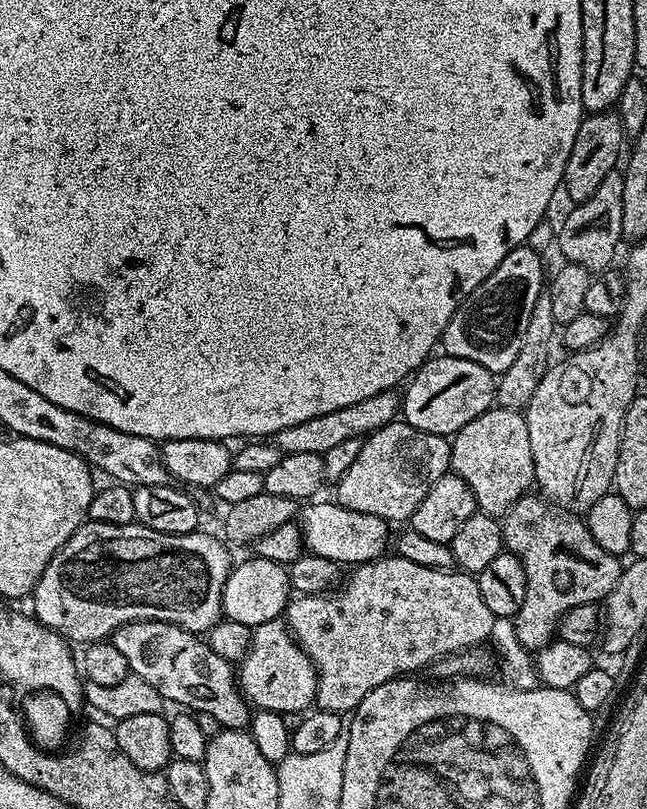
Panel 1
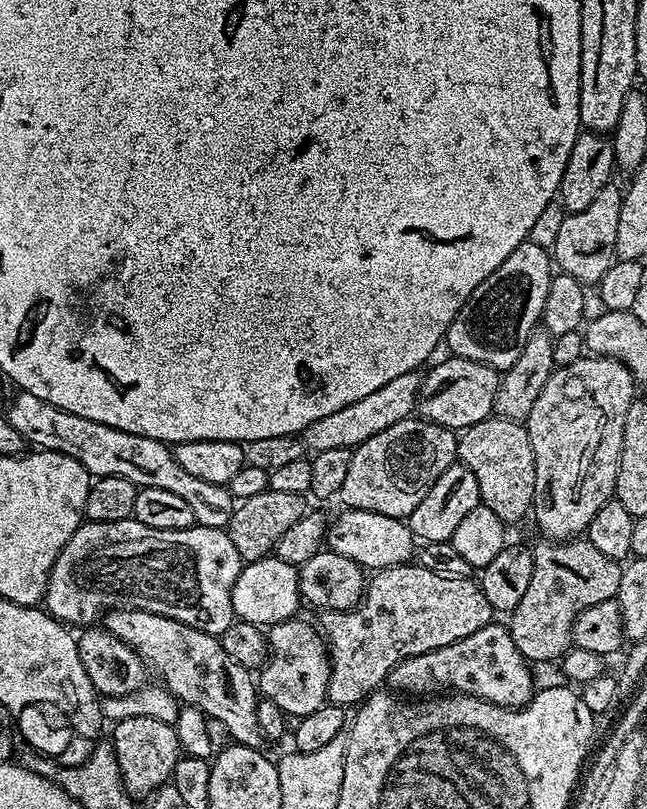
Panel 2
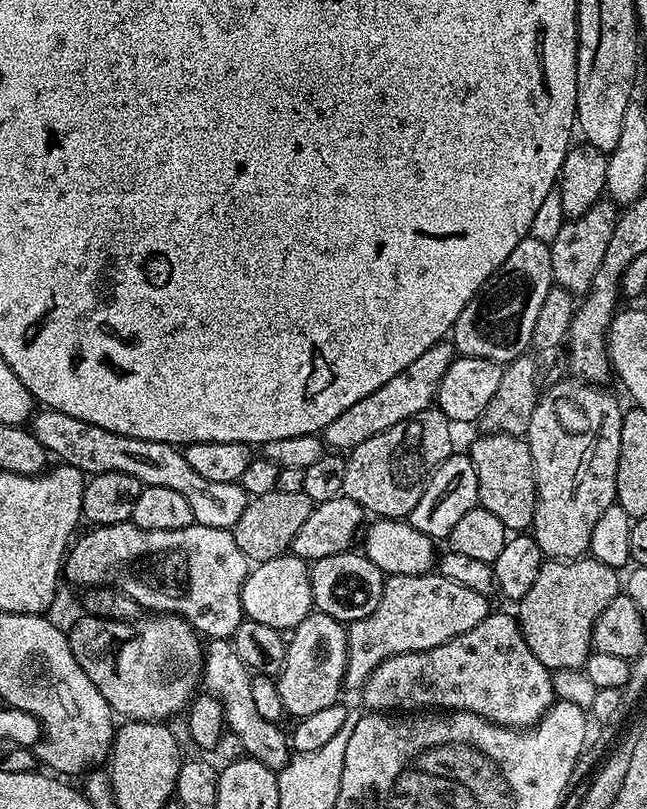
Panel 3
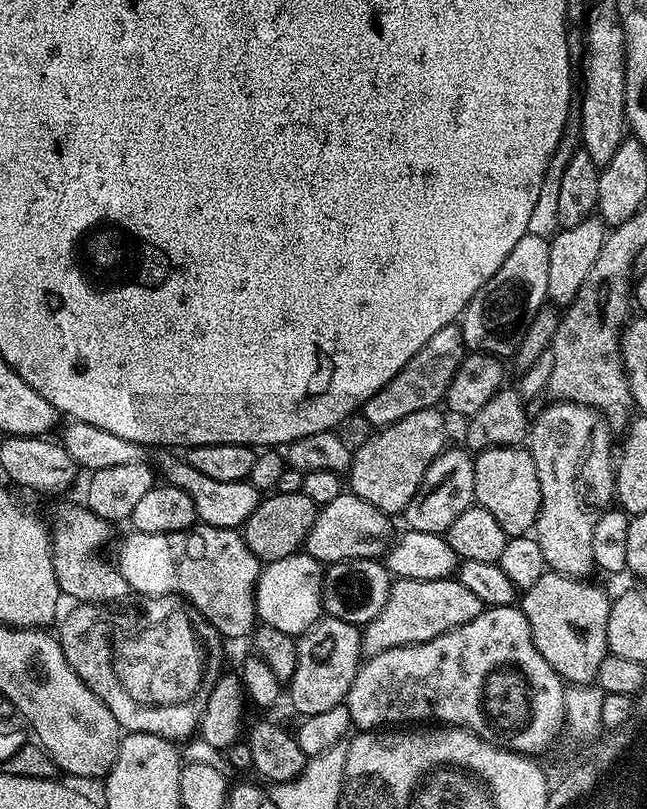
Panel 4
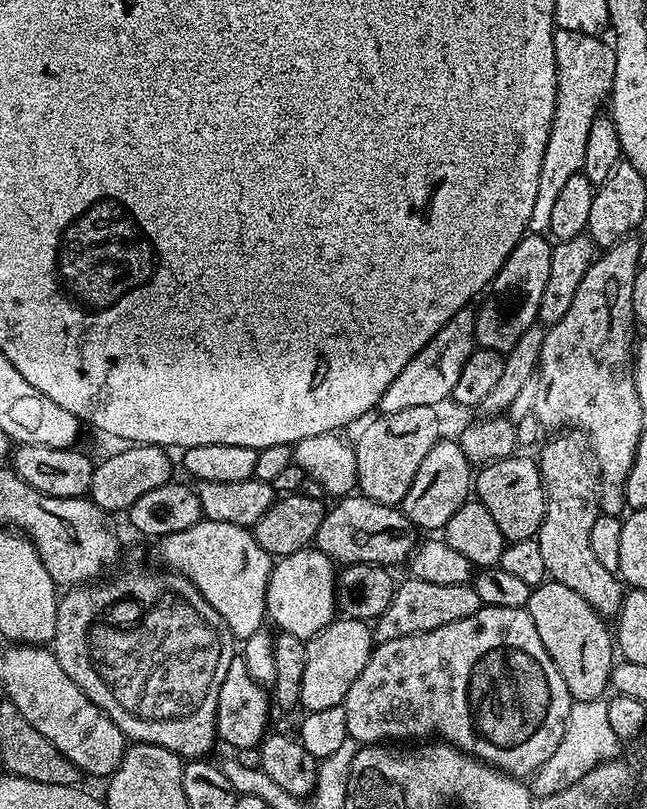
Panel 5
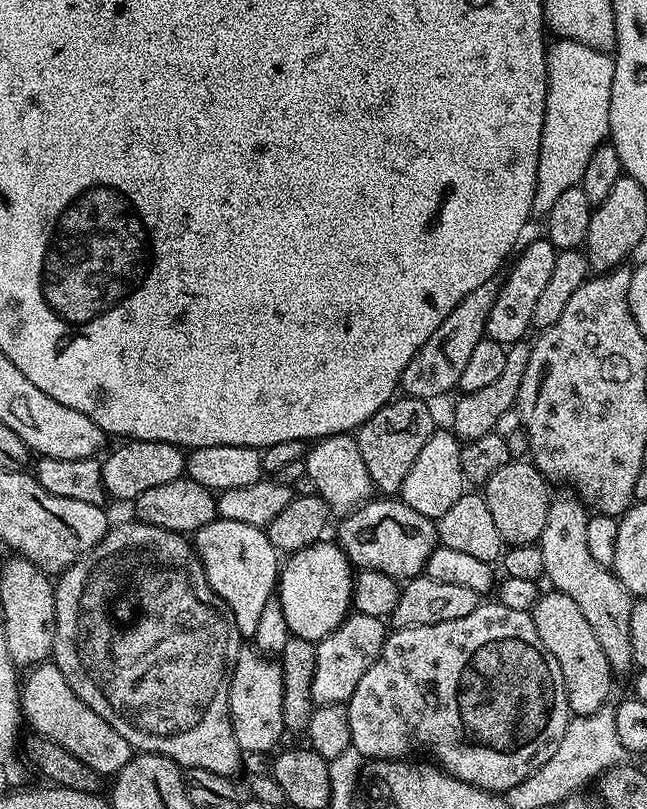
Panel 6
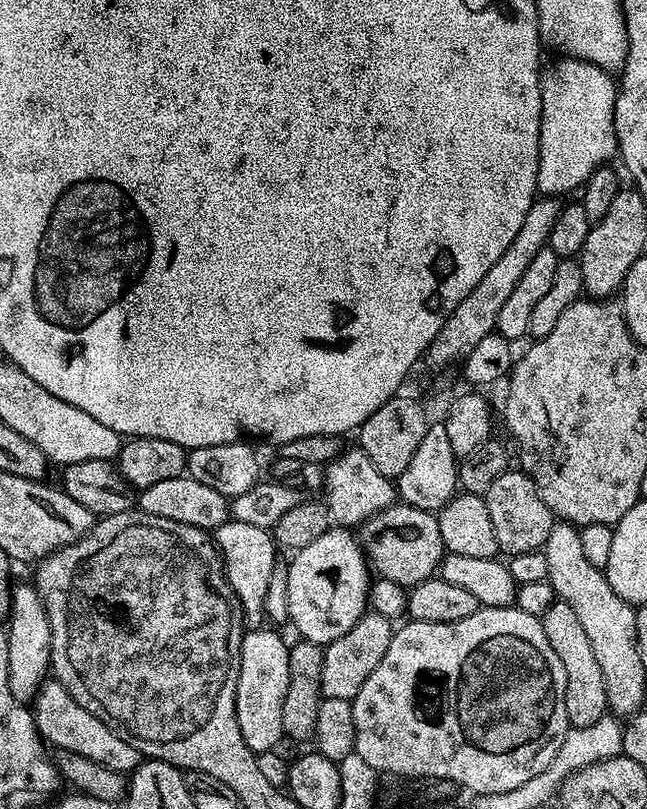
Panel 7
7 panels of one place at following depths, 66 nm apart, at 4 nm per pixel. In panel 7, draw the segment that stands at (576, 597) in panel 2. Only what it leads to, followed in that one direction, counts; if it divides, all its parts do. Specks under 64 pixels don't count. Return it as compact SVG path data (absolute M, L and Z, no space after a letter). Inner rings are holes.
M562 599L546 610L542 617L546 638L554 646L554 654L562 658L562 670L566 670L566 718L573 728L591 726L602 717L609 715L610 709L606 698L606 682L602 682L602 669L594 659L594 650L590 638L586 638L586 629L574 614L573 608Z

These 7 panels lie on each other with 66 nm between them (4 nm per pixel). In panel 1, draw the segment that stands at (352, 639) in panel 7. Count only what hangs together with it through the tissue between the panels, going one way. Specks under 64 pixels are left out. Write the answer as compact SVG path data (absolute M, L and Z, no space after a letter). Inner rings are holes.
M280 618L252 629L248 652L238 664L238 683L249 705L265 712L300 714L311 709L316 699L316 668Z

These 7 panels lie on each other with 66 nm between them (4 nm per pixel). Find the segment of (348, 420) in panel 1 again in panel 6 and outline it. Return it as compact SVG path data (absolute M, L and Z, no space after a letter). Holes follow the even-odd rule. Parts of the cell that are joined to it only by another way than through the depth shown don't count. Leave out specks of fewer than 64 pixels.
M499 279L488 280L482 286L478 286L478 290L466 294L466 298L462 298L462 302L458 302L458 306L450 310L442 326L438 326L438 330L434 330L434 334L426 338L426 342L420 347L410 366L406 366L400 379L403 395L432 402L435 396L444 396L451 388L455 389L459 385L462 369L474 351L474 346L478 346L478 342L485 339L486 318L490 318L490 310L494 306L496 291L500 286Z

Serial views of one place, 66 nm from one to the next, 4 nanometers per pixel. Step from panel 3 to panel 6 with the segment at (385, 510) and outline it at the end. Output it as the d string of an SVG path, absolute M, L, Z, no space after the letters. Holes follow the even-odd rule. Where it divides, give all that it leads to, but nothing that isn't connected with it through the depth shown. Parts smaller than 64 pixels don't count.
M401 395L381 406L355 433L358 450L377 493L399 493L402 482L406 482L406 474L410 474L410 466L414 466L414 458L418 458L422 446L426 446L426 438L437 431L438 424L432 421L428 408L431 407L425 401Z

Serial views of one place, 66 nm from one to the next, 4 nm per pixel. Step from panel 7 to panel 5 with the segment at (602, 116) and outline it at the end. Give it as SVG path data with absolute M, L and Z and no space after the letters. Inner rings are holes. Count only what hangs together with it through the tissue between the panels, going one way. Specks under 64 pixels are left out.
M557 28L554 32L555 66L558 78L554 122L551 123L550 138L547 139L546 153L542 158L541 177L538 178L537 197L534 198L528 232L540 235L548 232L555 199L558 198L559 191L563 189L567 179L580 172L590 126L599 115L603 100L605 103L611 93L614 68L617 65L616 50L611 43L606 44L602 41L601 37L576 30Z

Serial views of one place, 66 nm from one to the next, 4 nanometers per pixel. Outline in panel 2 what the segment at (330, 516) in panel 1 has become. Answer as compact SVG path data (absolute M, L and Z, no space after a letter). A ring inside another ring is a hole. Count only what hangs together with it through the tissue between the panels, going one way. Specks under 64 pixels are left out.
M357 508L341 513L341 516L333 524L331 521L326 528L326 544L334 554L352 559L365 570L379 570L407 564L417 555L418 541L404 520Z

